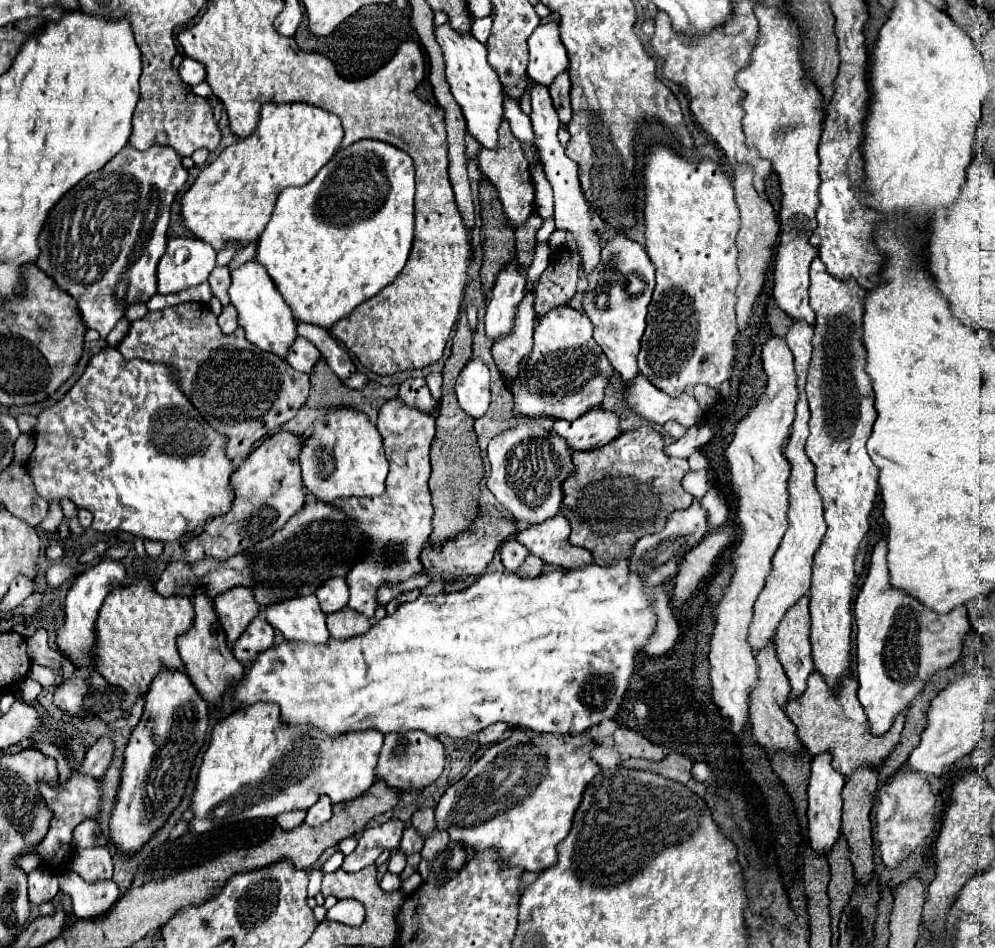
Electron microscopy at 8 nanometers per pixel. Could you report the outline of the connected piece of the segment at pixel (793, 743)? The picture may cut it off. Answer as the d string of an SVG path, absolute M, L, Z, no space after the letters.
M770 641L764 649L760 649L756 659L758 659L758 683L752 689L752 693L750 693L750 723L752 723L754 741L760 743L766 751L780 751L780 749L784 749L784 751L796 753L804 745L796 737L794 725L792 725L792 721L788 719L788 715L784 711L784 703L786 703L788 695L790 695L790 683L788 683L788 677L784 673L784 667L776 659L776 645L774 645L774 641Z

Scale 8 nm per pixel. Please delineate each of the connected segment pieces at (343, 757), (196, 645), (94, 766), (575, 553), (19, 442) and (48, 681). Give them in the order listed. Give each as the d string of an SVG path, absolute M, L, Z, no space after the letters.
M256 703L244 713L232 713L222 719L210 735L210 745L204 753L198 779L192 793L190 809L194 817L188 823L190 833L206 833L222 823L236 823L242 819L276 817L294 809L308 809L320 795L328 795L334 803L360 797L376 783L376 765L382 749L382 733L348 733L330 743L318 729L292 727L280 723L280 713L272 703Z
M200 585L194 589L194 623L192 627L182 633L178 637L178 651L180 657L184 661L186 673L190 675L194 687L200 691L202 697L206 697L206 701L210 703L220 703L220 697L224 693L224 685L228 685L228 681L238 681L244 673L244 665L240 661L236 661L236 657L232 655L232 649L226 643L226 633L220 625L216 607L214 607L214 599L208 595L206 587Z
M98 739L86 753L82 765L80 765L80 773L82 775L90 775L90 777L102 777L112 761L112 751L114 745L110 739Z
M560 513L544 523L530 525L516 535L526 549L540 557L544 563L558 565L564 569L580 569L592 563L592 553L582 547L572 547L568 543L570 521Z
M20 435L16 439L16 443L14 443L14 461L12 463L22 463L22 461L26 463L30 453L32 453L32 449L34 449L32 435Z
M39 665L31 666L28 677L34 679L34 681L38 681L42 687L50 687L54 683L54 679L56 679L56 675L52 673L52 669Z

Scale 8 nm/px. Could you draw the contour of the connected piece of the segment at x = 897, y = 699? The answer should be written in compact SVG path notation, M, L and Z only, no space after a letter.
M882 535L872 549L868 575L854 603L854 617L858 701L864 707L872 733L882 735L888 731L894 717L910 707L910 701L930 675L958 661L962 637L970 629L970 621L964 605L940 615L890 583L886 535Z

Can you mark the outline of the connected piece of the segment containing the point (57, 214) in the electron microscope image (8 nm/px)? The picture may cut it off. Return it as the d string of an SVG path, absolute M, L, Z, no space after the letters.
M156 143L146 151L138 151L126 145L100 171L86 175L50 209L38 237L40 255L36 267L78 301L84 325L96 329L102 341L124 317L128 305L146 303L156 293L156 265L166 251L170 209L186 179L188 171L182 167L182 157L172 147Z

